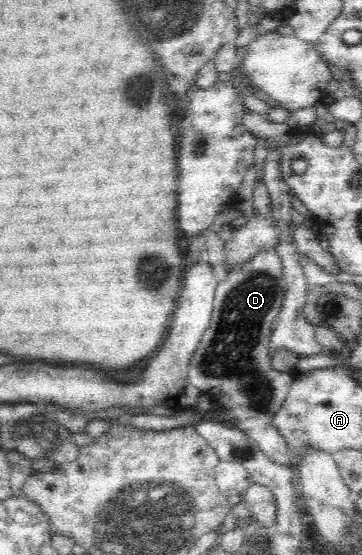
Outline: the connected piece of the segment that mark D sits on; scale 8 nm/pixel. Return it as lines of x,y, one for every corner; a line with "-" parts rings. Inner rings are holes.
276,249
259,251
240,267
235,267
226,274
219,273
214,290
214,301
209,328
205,329
201,342
195,349
188,366
190,386
208,393
216,409
231,411
237,420
237,428
247,435
249,440
259,444
265,457
296,470
298,459
289,451
287,441
273,425
273,415
281,408
287,396
291,375
273,370
269,352
269,337
281,312
284,302
285,277
282,273
281,257

